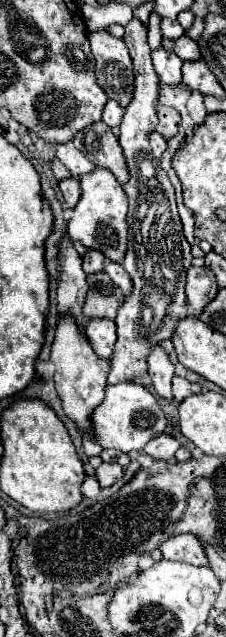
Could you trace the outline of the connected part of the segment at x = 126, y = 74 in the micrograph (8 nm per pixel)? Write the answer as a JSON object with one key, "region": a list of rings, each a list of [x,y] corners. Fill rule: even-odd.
{"region":[[[107,29],[89,33],[91,53],[95,57],[95,77],[109,99],[117,99],[121,107],[133,97],[133,69],[123,39],[113,37]]]}

